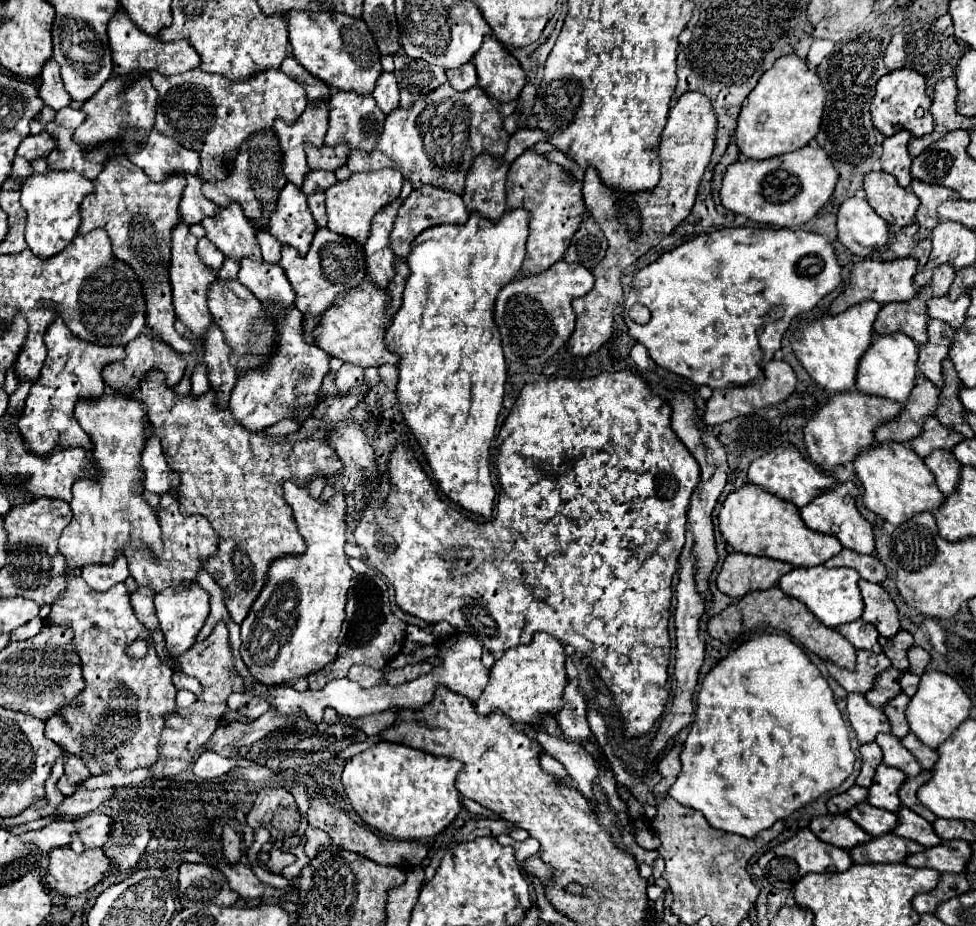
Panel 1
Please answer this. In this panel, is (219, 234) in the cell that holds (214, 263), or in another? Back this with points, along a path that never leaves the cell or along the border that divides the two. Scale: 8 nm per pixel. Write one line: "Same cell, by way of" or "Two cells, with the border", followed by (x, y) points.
Two cells, with the border (206, 236), (226, 258)

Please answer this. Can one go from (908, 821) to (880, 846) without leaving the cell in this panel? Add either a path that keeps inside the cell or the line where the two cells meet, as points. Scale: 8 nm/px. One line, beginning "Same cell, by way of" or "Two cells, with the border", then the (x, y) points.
Two cells, with the border (893, 832), (895, 833), (895, 835), (898, 835), (899, 837), (904, 837), (905, 839), (916, 841), (917, 843), (924, 845), (926, 848)

